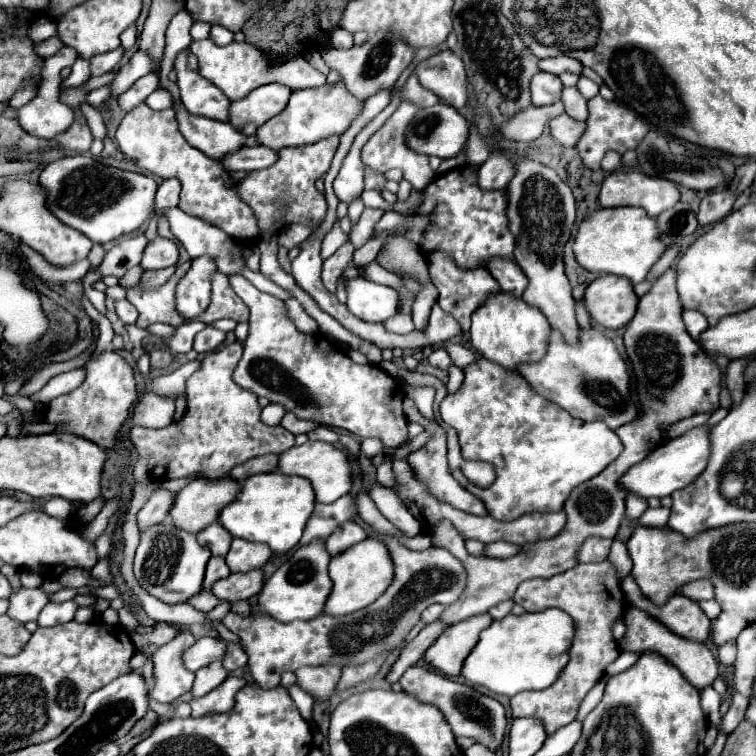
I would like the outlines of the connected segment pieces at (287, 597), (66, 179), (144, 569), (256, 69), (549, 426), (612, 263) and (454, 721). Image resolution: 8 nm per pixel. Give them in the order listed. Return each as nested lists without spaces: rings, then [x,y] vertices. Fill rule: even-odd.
[[[313,540],[311,544],[297,548],[257,594],[259,610],[267,616],[273,616],[279,622],[311,620],[321,616],[327,596],[331,592],[331,578],[327,574],[329,560],[331,556],[327,556],[325,540]]]
[[[65,156],[47,164],[39,176],[39,184],[47,192],[47,208],[51,214],[99,244],[135,232],[151,214],[157,190],[151,176],[103,166],[93,156]]]
[[[165,520],[163,524],[149,528],[141,536],[141,544],[135,554],[133,572],[141,588],[147,590],[151,596],[159,598],[165,604],[181,604],[181,602],[189,602],[193,596],[201,592],[205,566],[209,558],[211,552],[199,546],[193,534],[183,532],[175,528],[169,520]]]
[[[199,40],[199,42],[191,42],[189,50],[199,60],[199,74],[207,78],[209,82],[213,82],[215,86],[219,86],[231,102],[245,98],[253,88],[269,84],[269,82],[281,82],[289,86],[291,90],[325,84],[325,74],[311,68],[305,58],[295,56],[283,62],[271,62],[265,58],[265,54],[257,46],[247,42],[231,42],[221,48],[221,46],[215,46],[211,40]]]
[[[485,358],[467,366],[463,372],[465,380],[461,388],[455,394],[447,394],[447,398],[441,402],[441,418],[457,430],[461,456],[465,460],[481,460],[493,464],[497,480],[491,488],[479,488],[471,484],[459,468],[453,470],[453,478],[465,490],[483,500],[485,508],[495,520],[515,520],[529,512],[559,512],[575,486],[603,472],[621,454],[623,444],[619,436],[611,428],[607,428],[603,420],[585,422],[573,418],[567,410],[559,408],[557,404],[551,404],[549,400],[543,400],[543,396],[539,396],[537,392],[531,392],[523,376],[507,372]]]
[[[599,208],[583,218],[573,242],[573,254],[581,268],[599,276],[623,276],[631,284],[643,282],[649,268],[663,252],[665,246],[659,242],[657,222],[655,218],[647,216],[643,208]]]
[[[415,666],[407,674],[403,674],[401,680],[399,680],[399,684],[401,684],[401,688],[405,692],[415,694],[423,702],[439,706],[441,712],[445,714],[447,722],[451,724],[455,736],[475,738],[479,744],[483,744],[483,746],[487,746],[491,750],[495,750],[497,746],[501,746],[503,734],[505,734],[505,726],[507,726],[507,718],[505,718],[505,708],[497,700],[479,694],[471,686],[451,682],[445,676],[439,676],[439,674],[431,674],[429,670],[419,668],[419,666]]]

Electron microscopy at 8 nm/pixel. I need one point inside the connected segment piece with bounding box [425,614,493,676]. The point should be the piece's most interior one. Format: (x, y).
(447, 653)

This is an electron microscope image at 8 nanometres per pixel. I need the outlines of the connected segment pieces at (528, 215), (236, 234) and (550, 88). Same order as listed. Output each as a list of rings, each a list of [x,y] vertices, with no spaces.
[[[521,158],[515,178],[507,186],[509,190],[509,226],[517,240],[515,262],[529,278],[523,300],[539,308],[551,328],[559,328],[567,344],[575,344],[579,338],[579,324],[575,314],[575,300],[571,296],[571,284],[563,272],[563,248],[571,236],[575,222],[575,198],[571,188],[547,166]]]
[[[139,104],[137,108],[125,114],[125,118],[117,128],[115,140],[119,148],[127,152],[125,156],[133,158],[141,170],[149,170],[151,174],[157,174],[161,178],[177,178],[181,182],[183,190],[181,190],[179,208],[183,212],[187,212],[189,216],[207,220],[209,224],[215,224],[231,238],[237,238],[241,242],[259,238],[255,212],[237,194],[235,182],[231,180],[229,172],[219,162],[211,160],[209,156],[203,156],[203,152],[199,152],[197,148],[191,148],[191,144],[183,140],[183,134],[179,132],[179,122],[175,120],[173,110],[153,112],[147,104]]]
[[[537,72],[531,78],[531,104],[549,106],[561,100],[561,80],[549,72]]]

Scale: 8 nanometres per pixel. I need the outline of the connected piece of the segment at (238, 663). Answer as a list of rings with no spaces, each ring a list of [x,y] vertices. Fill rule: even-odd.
[[[227,642],[227,658],[223,658],[223,666],[227,668],[227,672],[233,672],[237,668],[243,668],[247,664],[247,654],[243,652],[243,648],[239,644],[231,644]]]

